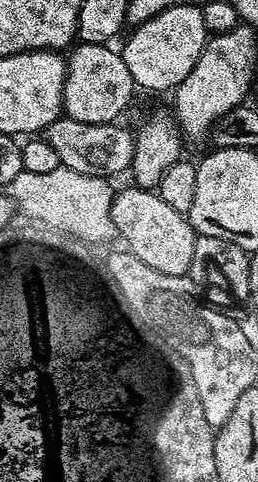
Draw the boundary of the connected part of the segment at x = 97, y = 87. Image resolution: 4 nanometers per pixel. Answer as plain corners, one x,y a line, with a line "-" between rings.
78,42
69,51
62,97
62,113
65,117
80,120
80,124
114,124
129,108
134,94
136,87
132,72
128,72
128,64
124,64
121,53
113,45

